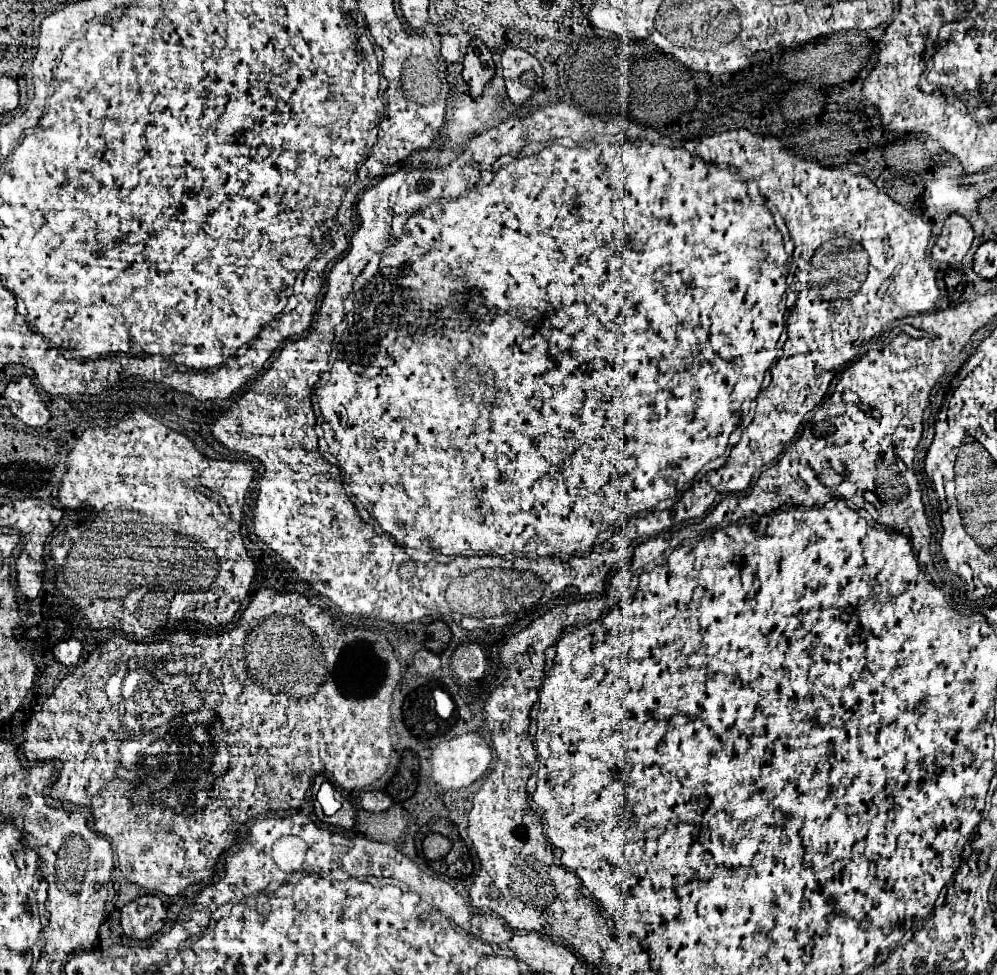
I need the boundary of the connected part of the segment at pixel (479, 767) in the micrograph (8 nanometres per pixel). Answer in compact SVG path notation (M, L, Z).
M476 734L454 736L432 752L432 778L444 788L462 788L476 782L490 766L492 750Z

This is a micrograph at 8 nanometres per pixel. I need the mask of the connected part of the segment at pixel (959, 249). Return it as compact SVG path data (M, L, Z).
M952 214L946 220L942 234L938 236L938 240L932 248L932 260L956 264L968 254L972 242L974 242L972 224L964 216Z

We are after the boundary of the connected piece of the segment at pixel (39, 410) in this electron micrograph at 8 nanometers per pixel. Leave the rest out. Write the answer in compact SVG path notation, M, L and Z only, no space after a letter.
M28 376L14 378L6 386L4 398L6 398L12 414L32 428L40 428L50 420L50 412Z

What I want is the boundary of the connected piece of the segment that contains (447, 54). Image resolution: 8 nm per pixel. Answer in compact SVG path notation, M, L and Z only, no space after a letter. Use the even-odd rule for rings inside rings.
M450 34L442 36L442 58L446 62L458 62L460 58L460 50L458 50L458 40Z

